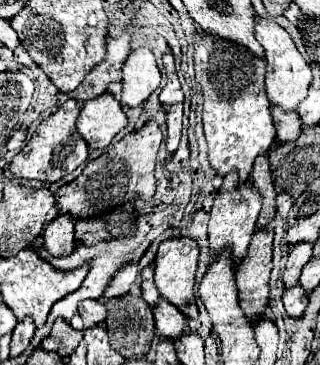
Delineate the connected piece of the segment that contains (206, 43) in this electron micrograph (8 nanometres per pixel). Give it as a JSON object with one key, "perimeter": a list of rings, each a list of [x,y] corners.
{"perimeter":[[[202,32],[192,36],[192,44],[196,80],[200,82],[204,94],[202,118],[210,164],[222,176],[236,168],[240,180],[246,180],[252,172],[256,156],[260,152],[266,152],[276,138],[270,102],[264,88],[266,62],[236,42],[208,36]]]}

